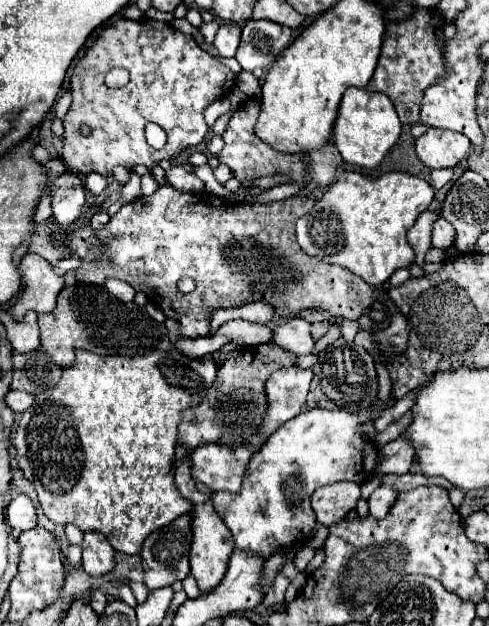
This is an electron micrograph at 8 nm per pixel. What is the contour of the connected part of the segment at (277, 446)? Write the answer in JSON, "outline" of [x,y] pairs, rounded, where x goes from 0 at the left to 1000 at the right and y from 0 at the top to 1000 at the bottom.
{"outline":[[[769,634],[753,653],[740,657],[675,657],[630,653],[601,669],[573,679],[573,685],[519,724],[491,788],[446,784],[434,794],[442,819],[466,839],[487,877],[507,877],[532,890],[552,890],[581,871],[613,871],[630,861],[634,845],[646,839],[634,810],[634,791],[663,775],[687,768],[720,768],[740,775],[765,759],[777,720],[761,704],[736,695],[736,679],[765,673],[789,650],[806,647],[806,634],[781,641]]]}

